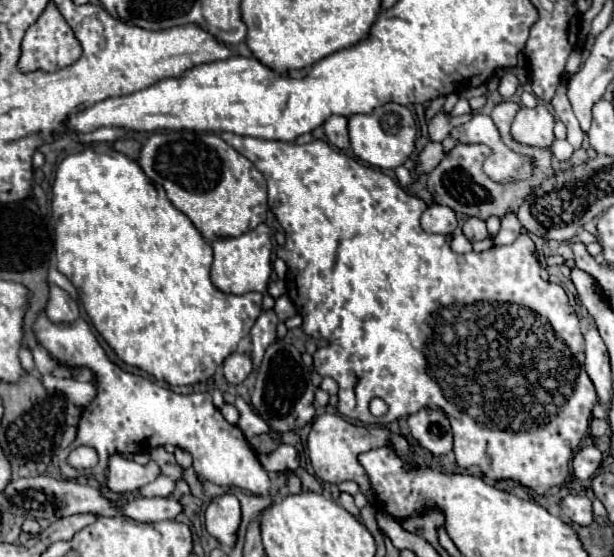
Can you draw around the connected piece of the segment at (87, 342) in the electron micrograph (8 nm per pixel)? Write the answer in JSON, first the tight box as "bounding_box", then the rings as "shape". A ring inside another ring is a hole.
{"bounding_box":[32,312,270,496],"shape":[[[38,312],[32,330],[40,346],[44,346],[60,366],[90,368],[94,372],[98,386],[94,402],[86,406],[82,412],[76,440],[68,448],[60,450],[60,470],[68,478],[102,474],[108,468],[108,458],[112,454],[138,454],[150,452],[164,444],[172,444],[190,452],[192,466],[200,478],[210,480],[218,486],[234,486],[256,496],[270,494],[270,478],[268,472],[262,468],[256,452],[244,438],[242,430],[226,422],[220,410],[216,410],[216,406],[212,404],[212,396],[208,392],[180,396],[168,388],[158,386],[154,380],[124,372],[122,368],[118,368],[108,360],[108,356],[104,354],[102,346],[96,342],[90,326],[84,320],[54,324],[48,320],[46,312]],[[78,446],[96,448],[100,456],[96,468],[74,470],[72,466],[68,466],[66,456],[72,448]]]}

